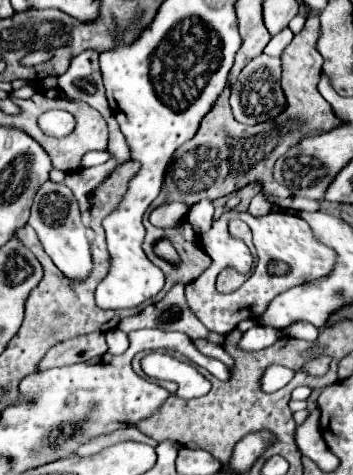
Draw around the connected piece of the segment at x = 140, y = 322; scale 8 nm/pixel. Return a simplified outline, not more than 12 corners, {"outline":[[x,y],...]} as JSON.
{"outline":[[184,284],[138,316],[124,318],[120,330],[178,330],[192,340],[222,345],[225,336],[208,332],[186,304]]}

